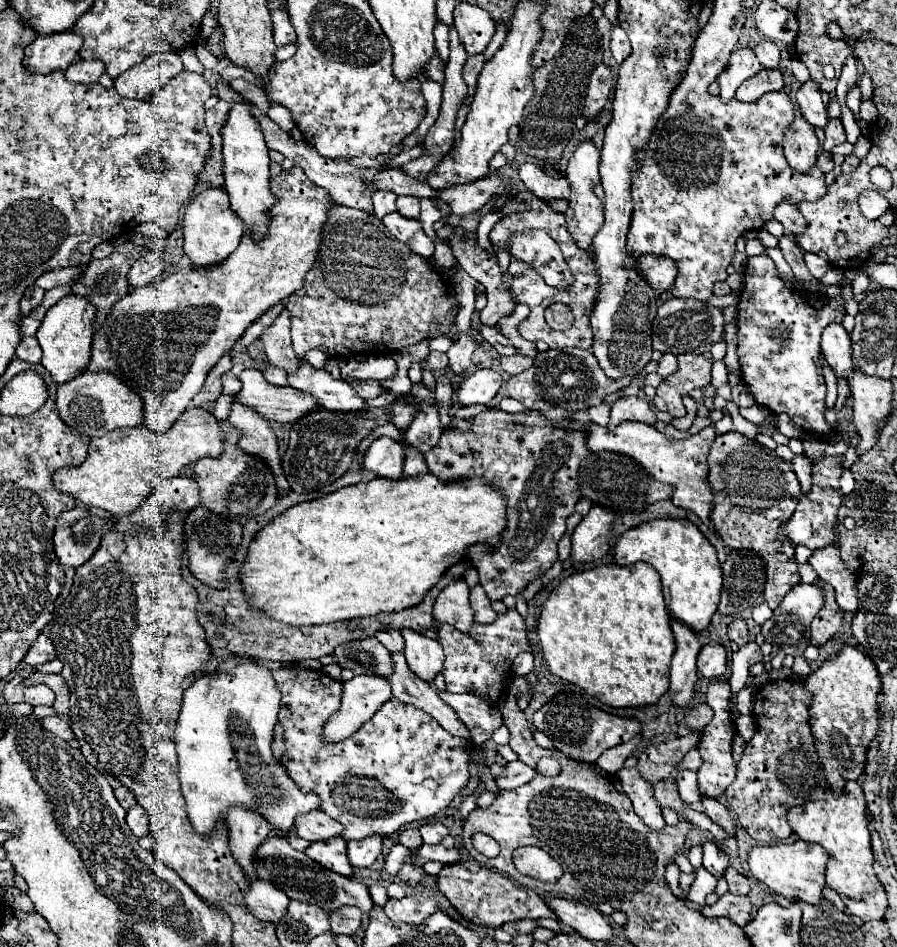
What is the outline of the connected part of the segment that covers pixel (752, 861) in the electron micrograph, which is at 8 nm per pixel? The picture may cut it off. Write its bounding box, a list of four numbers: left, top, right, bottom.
[749,840,827,904]

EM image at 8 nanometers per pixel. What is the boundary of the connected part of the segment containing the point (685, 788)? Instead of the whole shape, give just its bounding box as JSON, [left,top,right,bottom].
[676,770,704,813]

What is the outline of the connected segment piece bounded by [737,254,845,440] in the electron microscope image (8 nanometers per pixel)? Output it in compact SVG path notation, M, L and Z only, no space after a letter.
M767 254L751 256L745 266L745 284L743 292L739 296L739 318L737 318L737 354L741 364L743 382L747 384L749 392L753 394L755 402L769 408L775 414L789 414L789 418L803 426L805 432L809 432L815 438L827 440L829 436L837 434L839 428L835 424L829 424L823 416L825 412L825 380L819 372L819 338L823 328L829 322L841 322L845 308L841 298L827 298L823 294L805 294L797 296L793 290L789 290L783 280L779 278L779 272L775 268L775 262Z

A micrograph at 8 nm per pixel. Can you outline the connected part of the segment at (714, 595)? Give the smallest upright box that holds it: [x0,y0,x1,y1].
[615,518,721,632]

